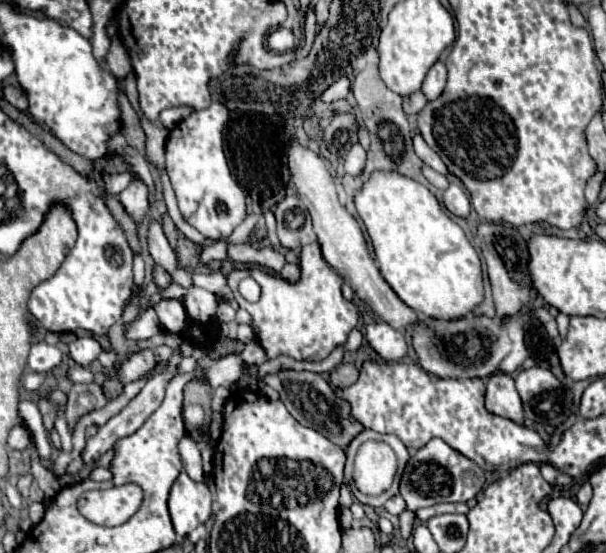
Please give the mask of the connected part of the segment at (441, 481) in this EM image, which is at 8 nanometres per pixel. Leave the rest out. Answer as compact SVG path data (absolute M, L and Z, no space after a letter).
M431 439L409 459L401 477L401 495L407 507L415 511L437 503L457 503L457 501L467 503L473 497L477 497L483 483L485 475L473 461L451 449L443 439Z

